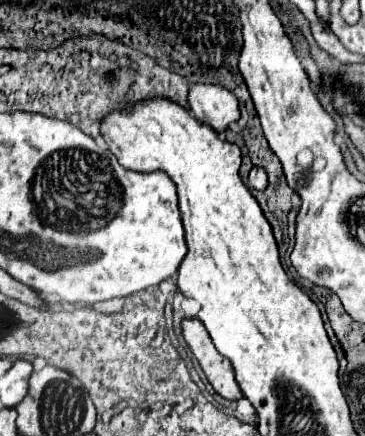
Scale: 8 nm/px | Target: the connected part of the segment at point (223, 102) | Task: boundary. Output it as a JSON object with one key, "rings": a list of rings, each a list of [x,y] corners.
{"rings":[[[190,83],[188,107],[198,121],[210,125],[218,133],[240,117],[238,99],[222,85],[212,83]]]}

